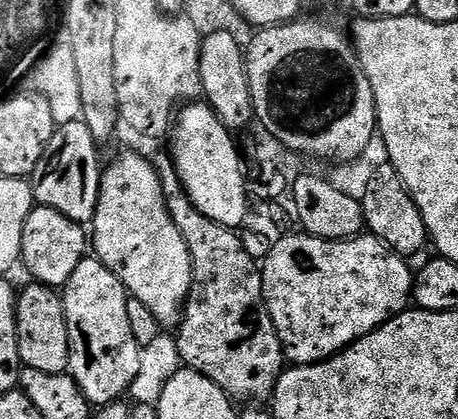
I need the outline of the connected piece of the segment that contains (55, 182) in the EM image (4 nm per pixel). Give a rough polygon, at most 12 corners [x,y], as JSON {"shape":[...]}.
{"shape":[[58,127],[30,179],[35,204],[93,224],[100,144]]}

